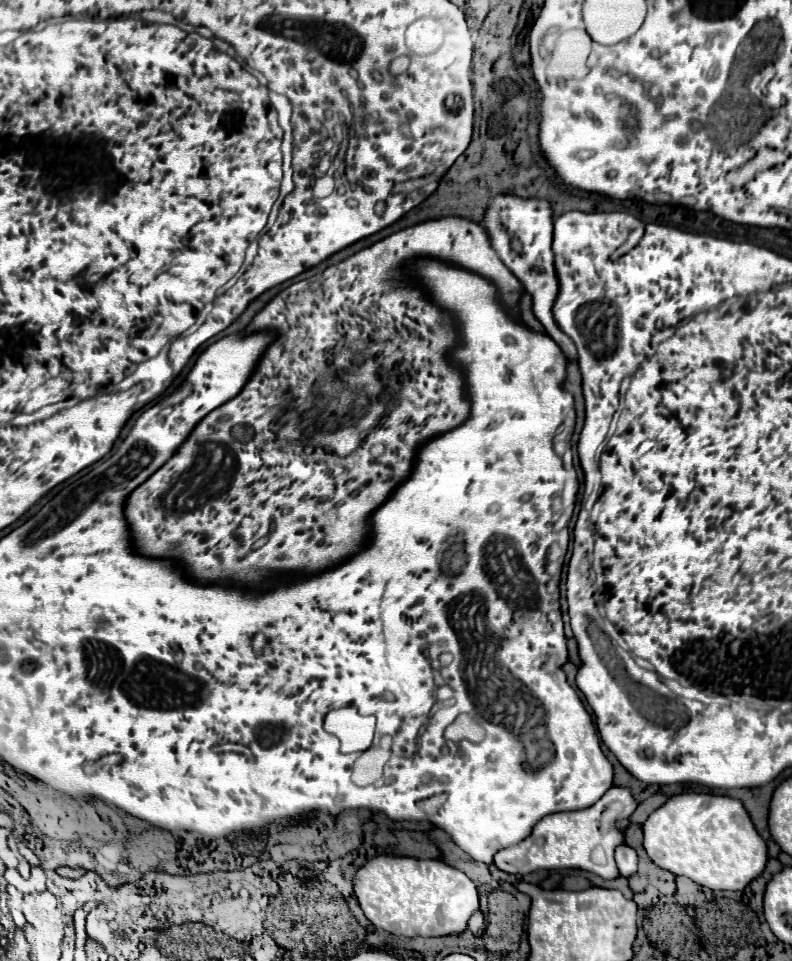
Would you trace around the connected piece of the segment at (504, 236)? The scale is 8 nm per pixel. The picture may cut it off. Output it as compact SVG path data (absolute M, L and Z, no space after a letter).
M496 194L486 206L480 226L484 228L484 232L488 232L496 256L506 264L506 268L522 282L524 290L532 296L532 312L536 320L544 326L548 336L562 348L564 356L570 362L576 362L578 354L572 338L560 330L560 326L552 316L552 306L560 290L556 278L556 266L554 266L554 250L552 250L552 240L554 240L552 204L536 196L522 198L516 194Z

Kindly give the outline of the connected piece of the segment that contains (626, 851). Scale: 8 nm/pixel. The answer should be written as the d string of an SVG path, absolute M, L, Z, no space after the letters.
M621 844L615 850L615 861L620 870L622 876L632 876L636 872L636 866L638 866L638 858L636 858L636 852L632 850L628 845Z

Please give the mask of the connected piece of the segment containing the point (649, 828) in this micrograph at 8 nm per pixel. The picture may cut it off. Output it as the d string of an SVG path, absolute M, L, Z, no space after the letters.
M694 792L676 794L648 816L648 820L642 824L642 830L644 830L644 842L642 842L644 850L648 852L654 864L658 864L664 870L670 870L672 874L686 876L710 890L744 890L766 868L768 860L766 842L756 832L742 802L728 796L694 794Z

